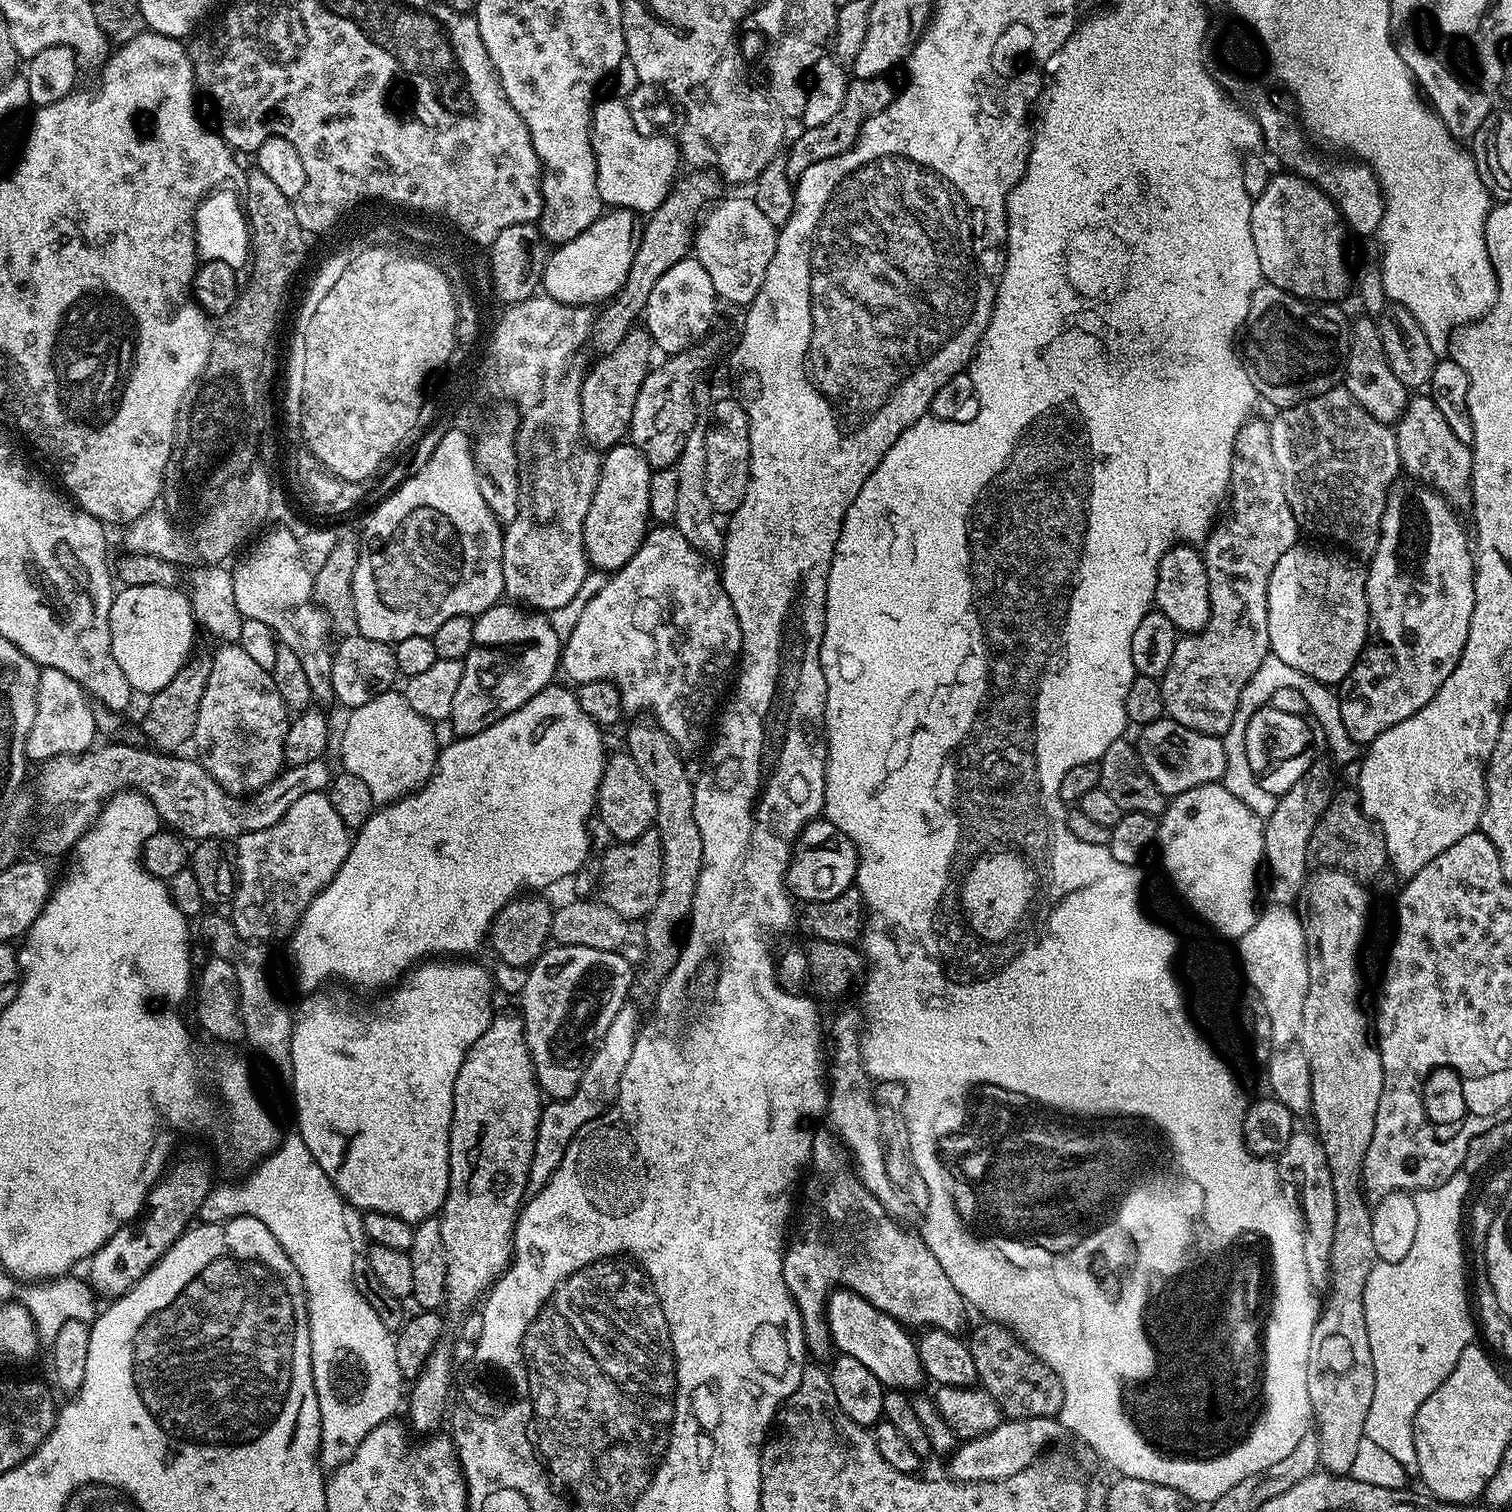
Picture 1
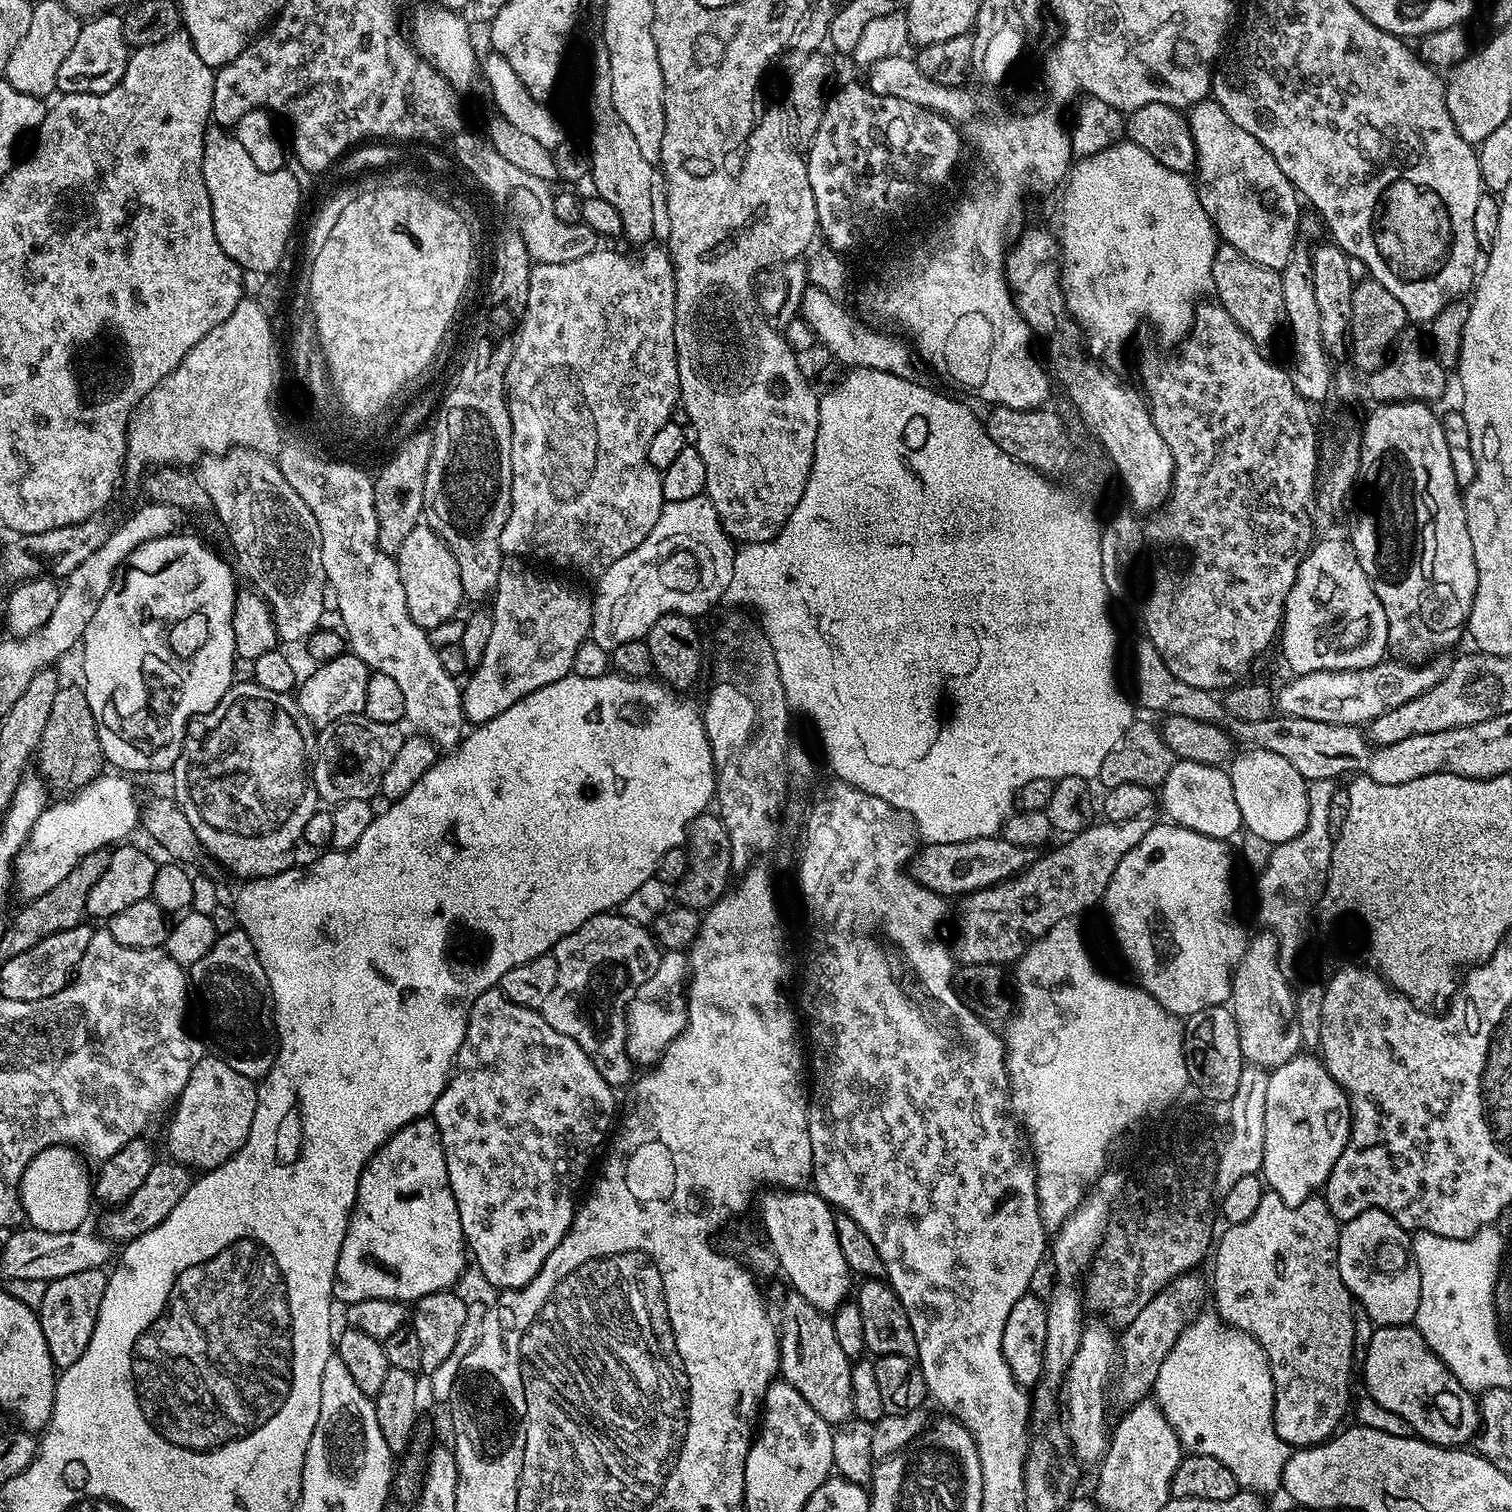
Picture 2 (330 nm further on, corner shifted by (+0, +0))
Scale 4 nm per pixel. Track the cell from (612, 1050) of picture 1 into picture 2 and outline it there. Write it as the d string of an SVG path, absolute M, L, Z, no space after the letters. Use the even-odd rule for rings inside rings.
M665 951L658 962L658 970L637 984L628 1003L628 1030L626 1048L633 1065L658 1063L664 1052L688 1025L686 985L690 979L690 960L684 952Z

